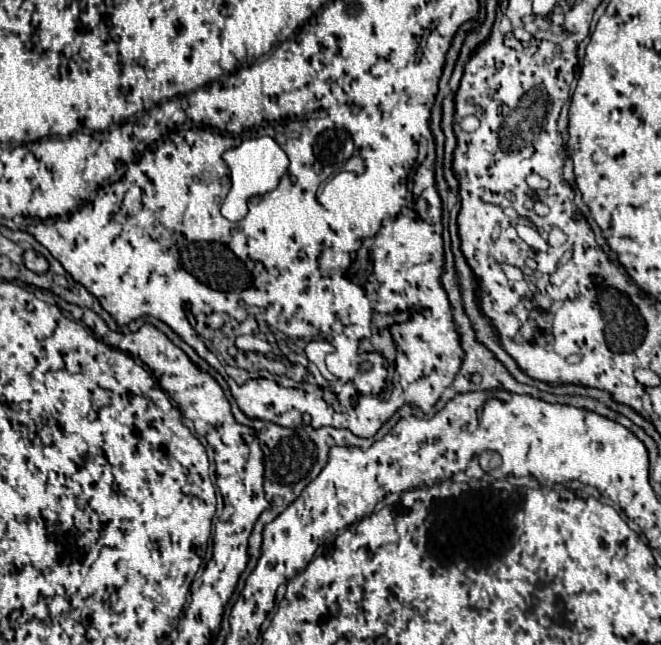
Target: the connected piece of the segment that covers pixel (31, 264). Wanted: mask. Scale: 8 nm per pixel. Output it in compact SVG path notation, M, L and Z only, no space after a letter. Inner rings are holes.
M25 245L25 267L33 273L47 273L49 271L47 259L41 253L33 251L29 245Z

